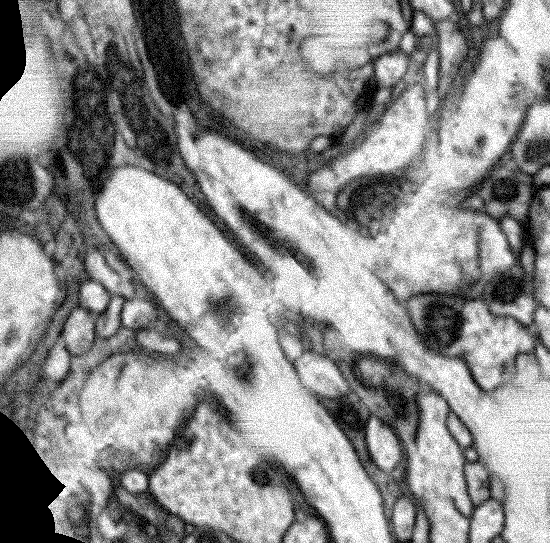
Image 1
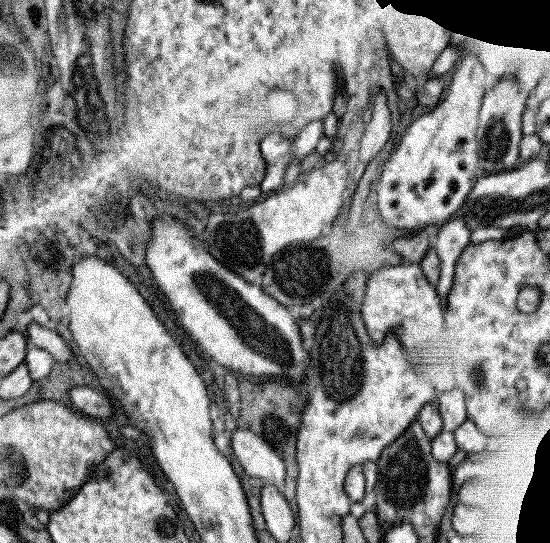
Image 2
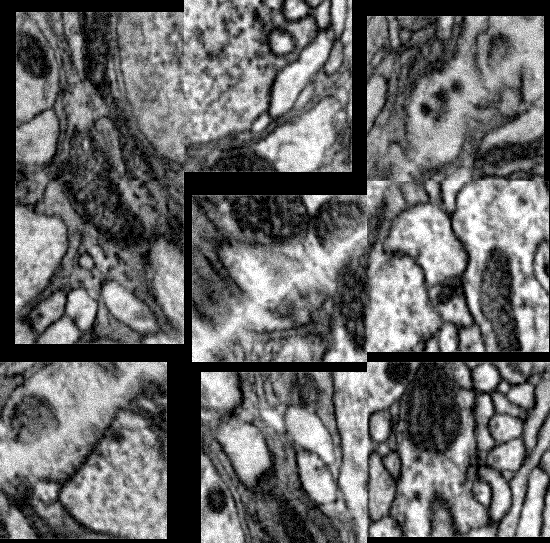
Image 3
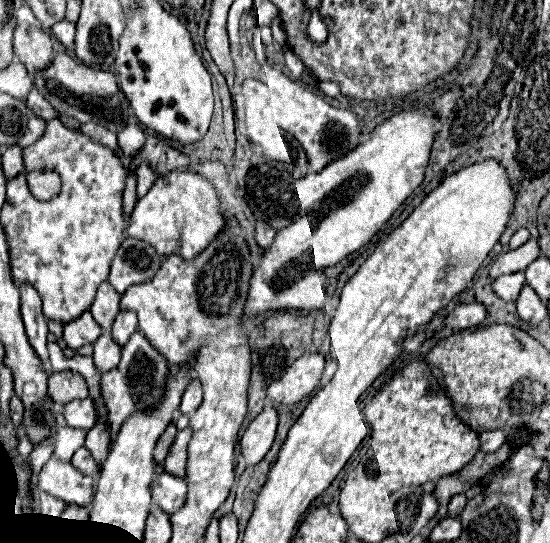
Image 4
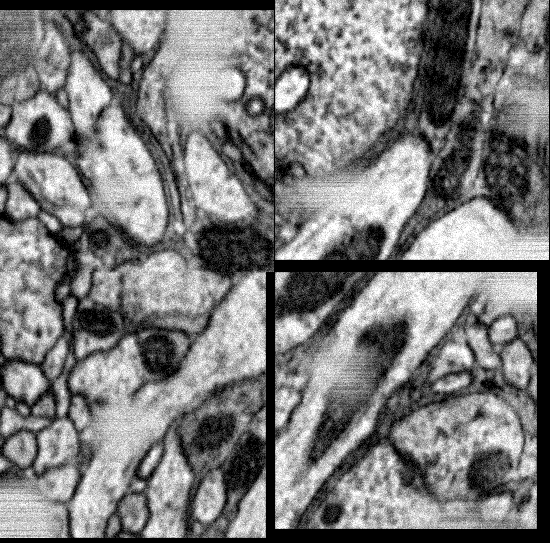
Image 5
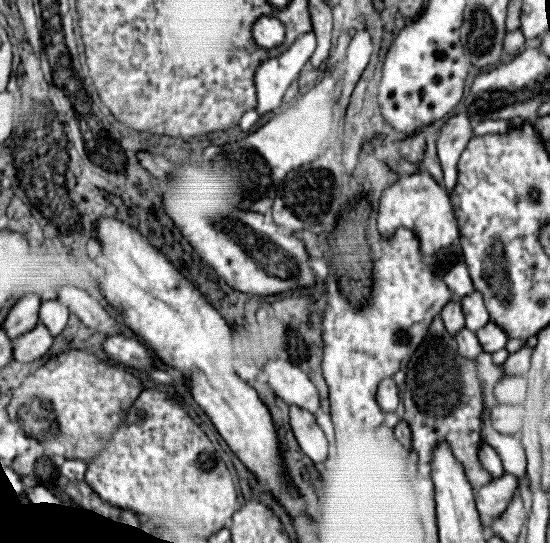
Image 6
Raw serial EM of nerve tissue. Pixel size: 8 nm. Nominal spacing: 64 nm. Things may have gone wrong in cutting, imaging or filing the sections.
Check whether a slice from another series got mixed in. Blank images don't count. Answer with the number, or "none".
none

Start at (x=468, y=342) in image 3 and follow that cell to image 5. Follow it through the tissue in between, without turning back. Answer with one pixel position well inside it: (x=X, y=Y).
(x=53, y=367)

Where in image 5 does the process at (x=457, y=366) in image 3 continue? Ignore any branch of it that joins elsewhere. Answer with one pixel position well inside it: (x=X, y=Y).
(x=58, y=446)

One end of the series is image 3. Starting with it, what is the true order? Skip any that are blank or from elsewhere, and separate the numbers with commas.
3, 6, 2, 4, 1, 5

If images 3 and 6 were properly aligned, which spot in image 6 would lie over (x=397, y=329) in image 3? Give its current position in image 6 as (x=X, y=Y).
(x=398, y=300)

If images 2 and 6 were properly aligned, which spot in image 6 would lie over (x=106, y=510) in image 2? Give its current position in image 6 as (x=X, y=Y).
(x=144, y=453)

